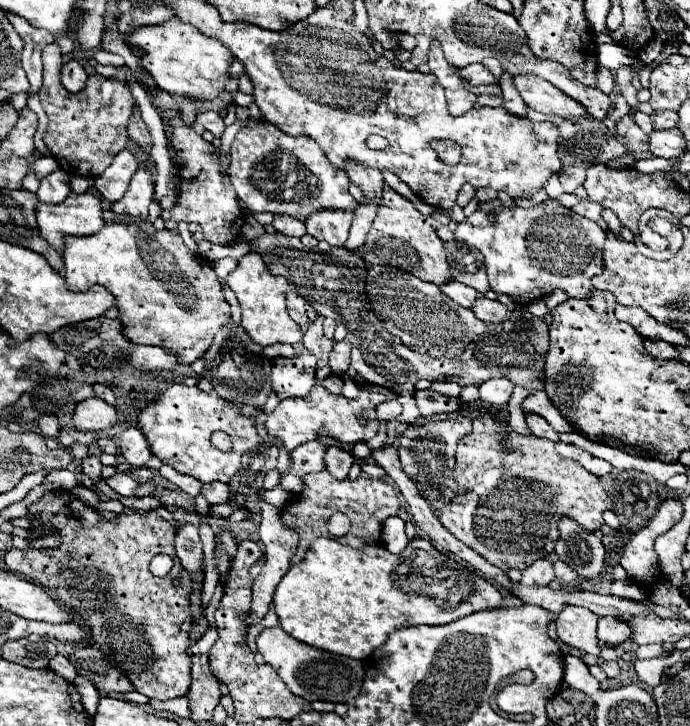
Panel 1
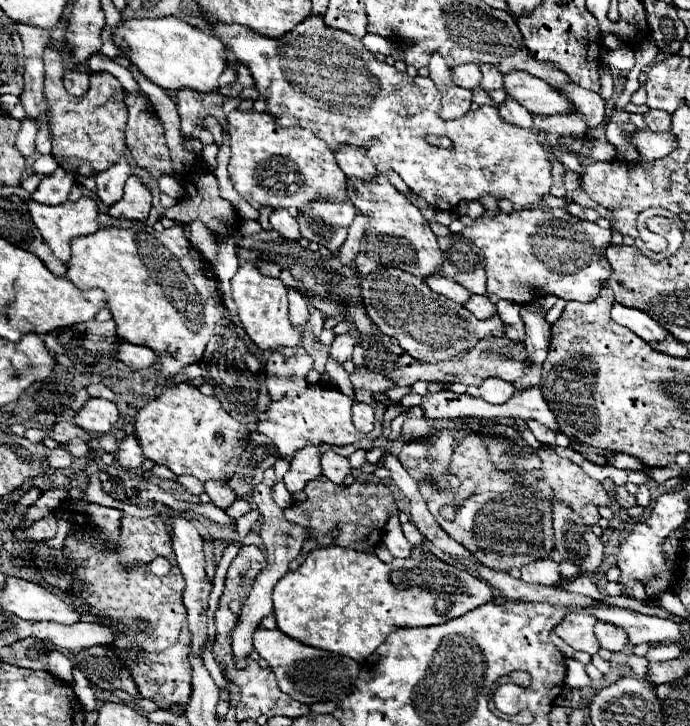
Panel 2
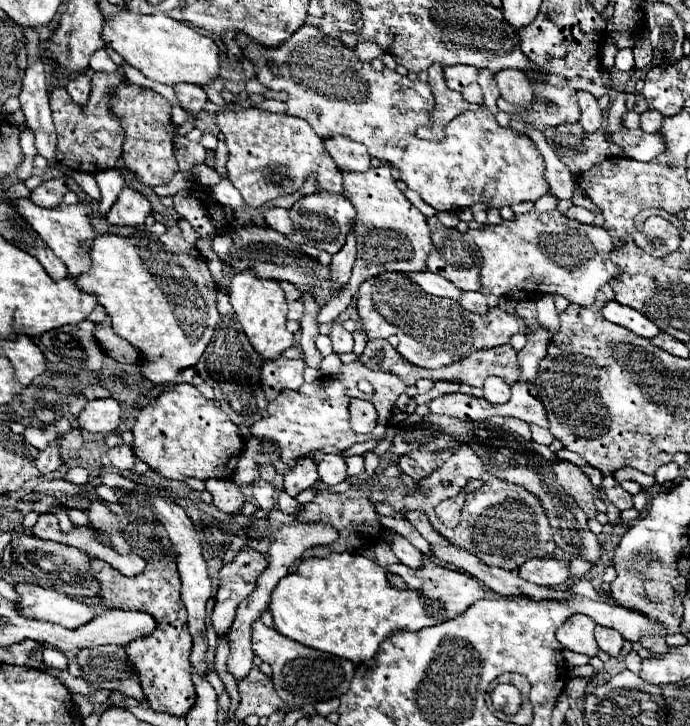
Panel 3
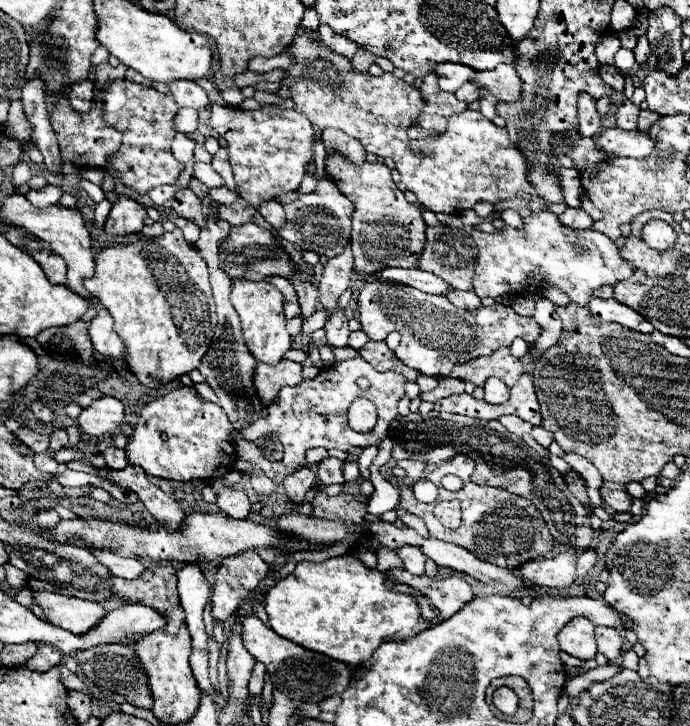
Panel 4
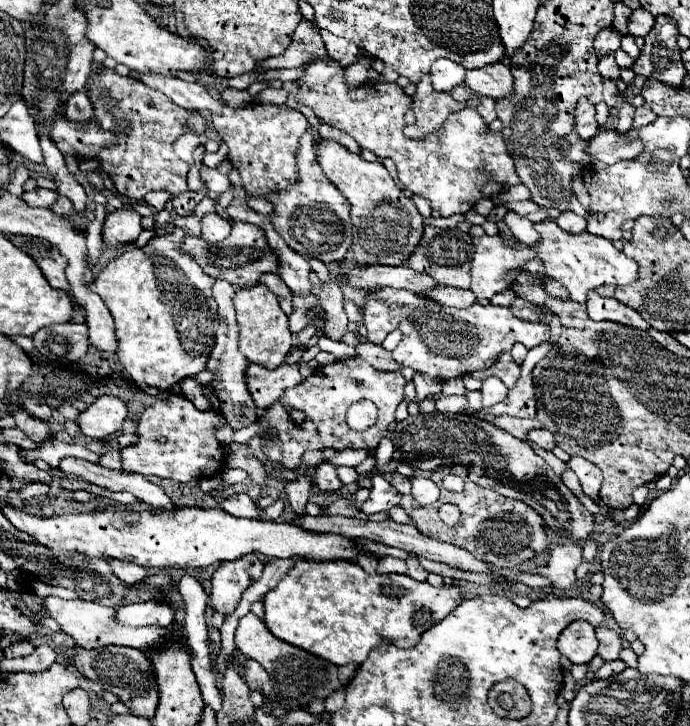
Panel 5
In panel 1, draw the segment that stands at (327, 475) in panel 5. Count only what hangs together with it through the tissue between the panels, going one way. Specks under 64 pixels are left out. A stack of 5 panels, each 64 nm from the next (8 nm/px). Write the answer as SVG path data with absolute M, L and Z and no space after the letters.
M330 446L330 448L326 450L326 468L328 468L338 480L342 480L342 478L348 476L352 462L354 462L352 452L348 452L348 450L340 448L340 446Z

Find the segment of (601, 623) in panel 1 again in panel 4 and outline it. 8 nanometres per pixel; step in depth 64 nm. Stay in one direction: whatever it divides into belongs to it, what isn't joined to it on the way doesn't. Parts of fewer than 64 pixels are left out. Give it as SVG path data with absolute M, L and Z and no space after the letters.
M596 628L596 642L598 642L598 652L602 652L608 660L616 660L622 654L622 634L614 628Z

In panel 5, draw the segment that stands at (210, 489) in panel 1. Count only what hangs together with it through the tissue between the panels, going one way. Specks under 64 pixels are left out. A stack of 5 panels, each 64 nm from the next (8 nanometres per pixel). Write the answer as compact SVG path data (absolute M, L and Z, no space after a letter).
M232 494L220 502L220 508L238 518L258 518L256 504L248 494Z

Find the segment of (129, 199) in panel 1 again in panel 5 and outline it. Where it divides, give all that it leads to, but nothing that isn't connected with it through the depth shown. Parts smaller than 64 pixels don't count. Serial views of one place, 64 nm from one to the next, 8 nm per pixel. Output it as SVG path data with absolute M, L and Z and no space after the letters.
M124 204L124 208L110 212L104 222L104 232L102 232L104 242L106 244L134 242L138 234L142 232L140 220L142 216L136 210L132 210L130 204Z

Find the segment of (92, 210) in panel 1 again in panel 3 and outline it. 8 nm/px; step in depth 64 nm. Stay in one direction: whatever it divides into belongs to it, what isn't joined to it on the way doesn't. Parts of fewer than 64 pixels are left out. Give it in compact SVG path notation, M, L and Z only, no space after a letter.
M22 198L22 200L14 200L14 206L32 224L32 228L40 234L40 238L54 250L54 254L68 266L70 278L78 276L90 268L90 258L88 258L86 250L88 250L88 244L92 242L92 238L96 236L96 230L90 222L92 220L92 216L90 216L92 204L90 202L78 202L74 206L58 204L54 208L42 208L42 206L32 204L32 200Z

